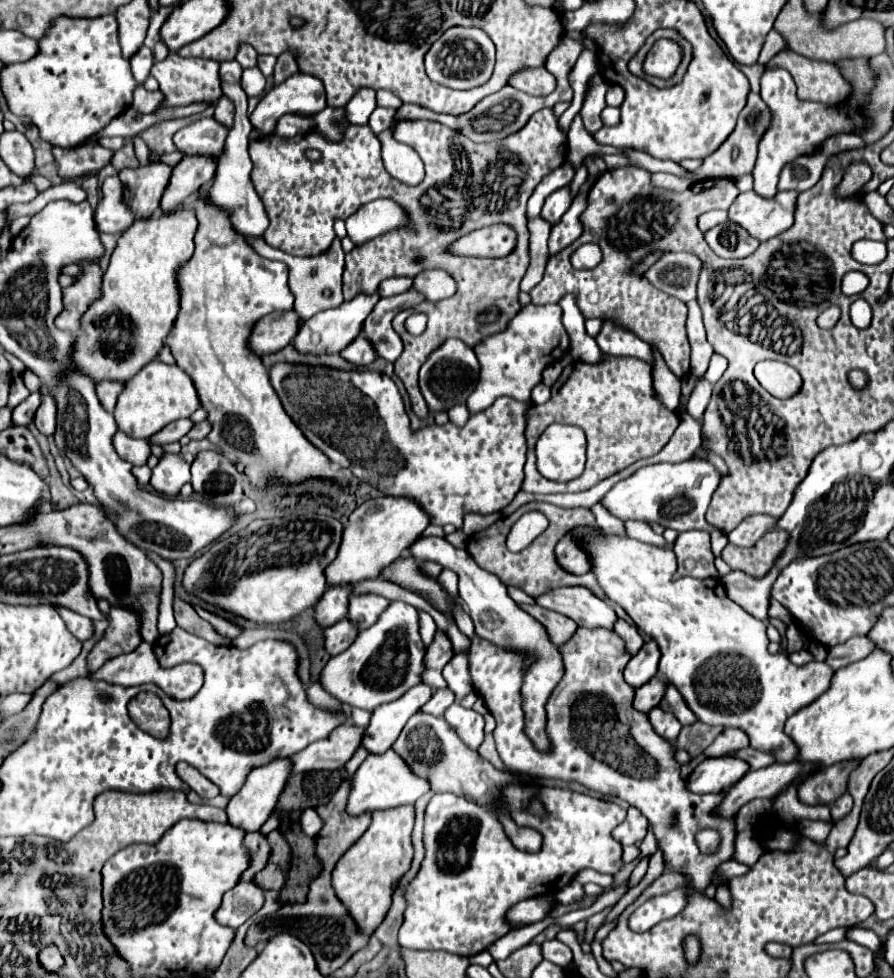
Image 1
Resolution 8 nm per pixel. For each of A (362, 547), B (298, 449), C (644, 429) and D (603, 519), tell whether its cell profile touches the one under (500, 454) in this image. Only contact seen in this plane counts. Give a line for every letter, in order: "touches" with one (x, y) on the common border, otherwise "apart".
A: touches (413, 499)
B: touches (294, 421)
C: touches (526, 444)
D: apart

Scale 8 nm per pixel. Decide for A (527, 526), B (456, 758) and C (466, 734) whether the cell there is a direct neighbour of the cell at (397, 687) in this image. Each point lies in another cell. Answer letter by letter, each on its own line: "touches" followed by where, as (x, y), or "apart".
A: apart
B: apart
C: apart

